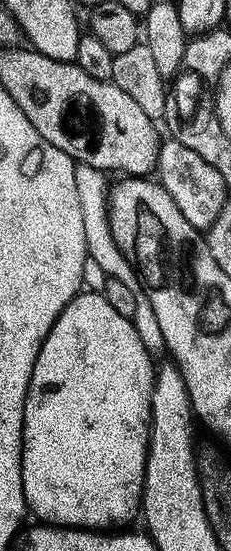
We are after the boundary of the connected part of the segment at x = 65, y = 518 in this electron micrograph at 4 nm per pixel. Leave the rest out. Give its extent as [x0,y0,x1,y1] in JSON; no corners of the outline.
[21,291,156,531]

